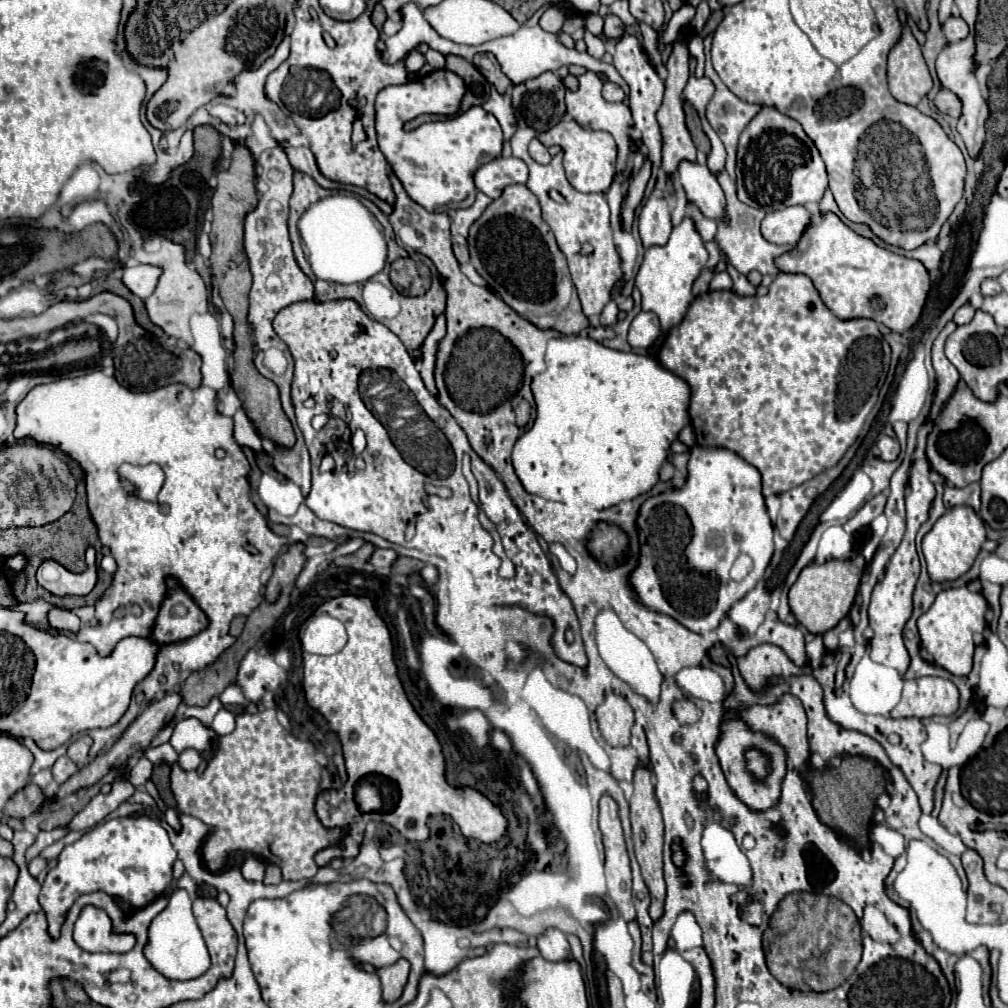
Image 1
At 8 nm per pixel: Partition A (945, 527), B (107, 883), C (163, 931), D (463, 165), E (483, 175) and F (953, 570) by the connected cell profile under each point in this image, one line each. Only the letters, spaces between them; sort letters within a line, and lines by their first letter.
A F
B
C
D
E

